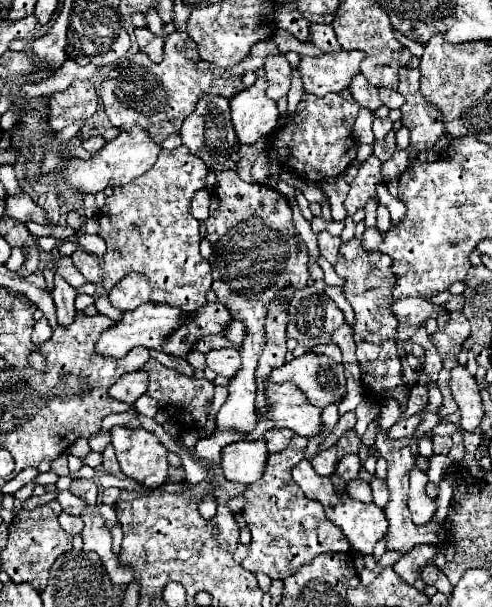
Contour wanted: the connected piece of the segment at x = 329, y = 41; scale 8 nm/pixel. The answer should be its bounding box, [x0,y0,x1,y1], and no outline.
[307,24,341,52]

